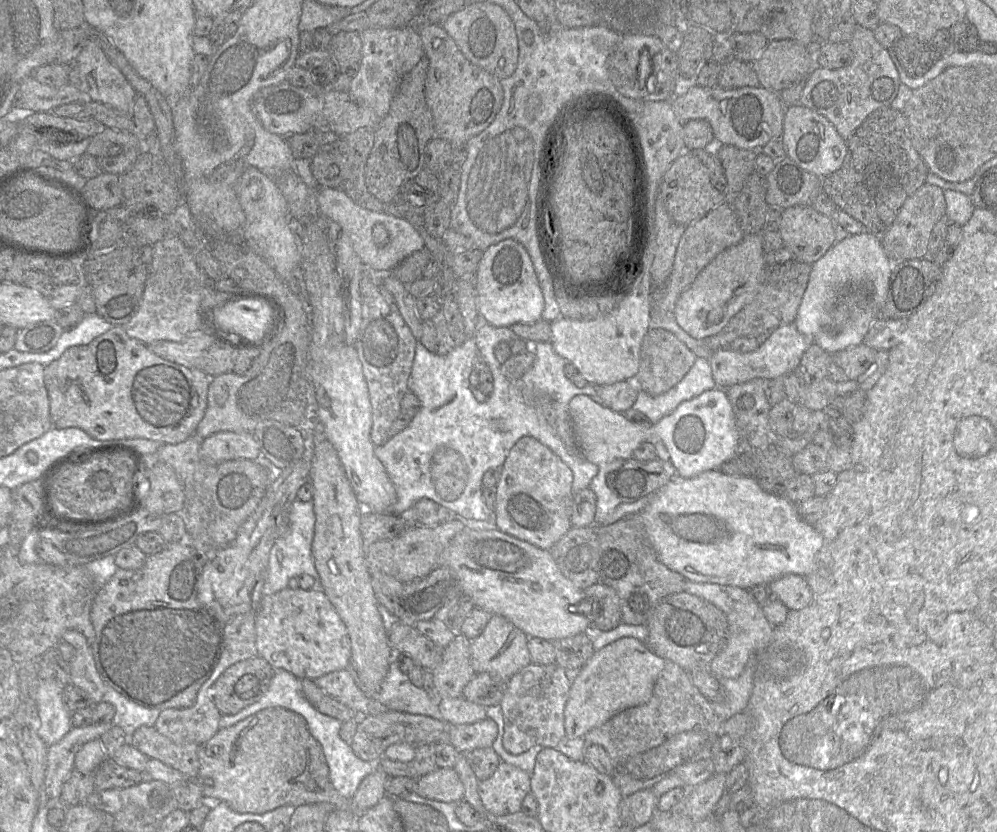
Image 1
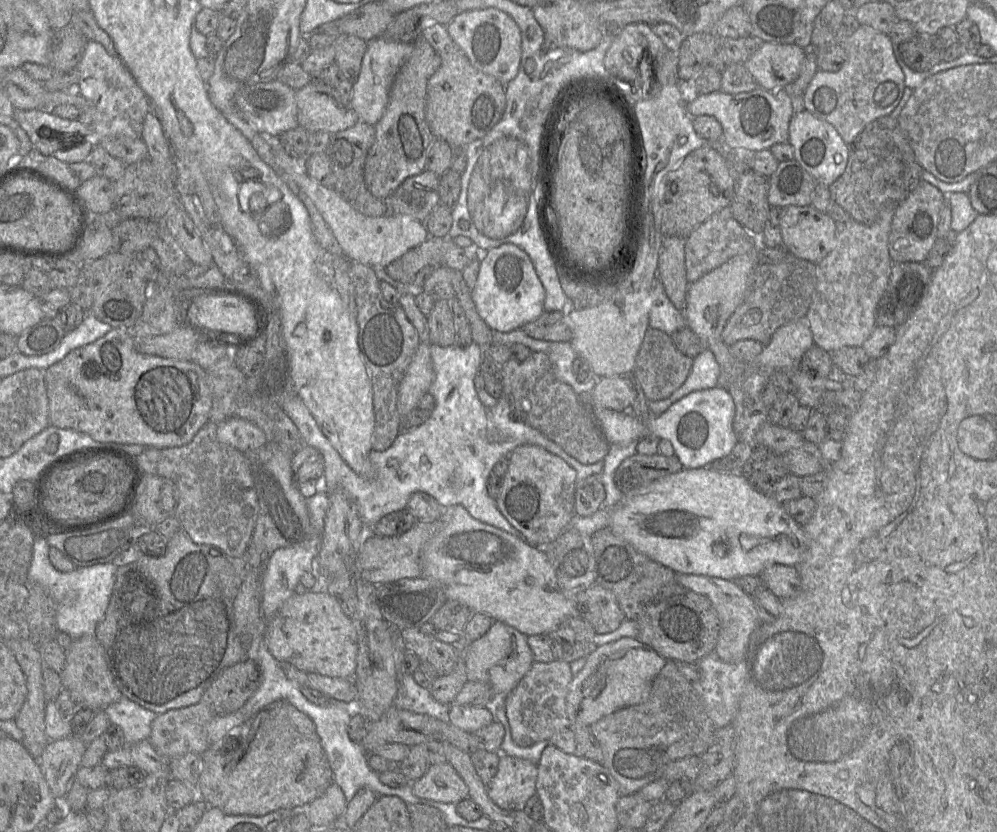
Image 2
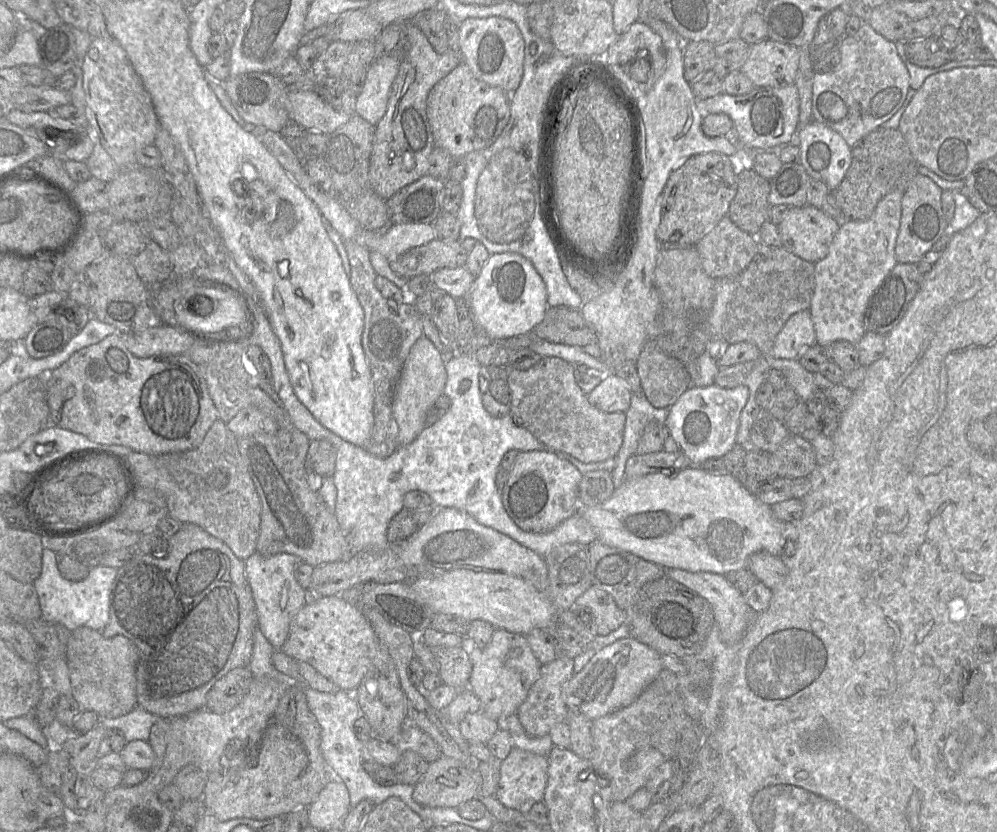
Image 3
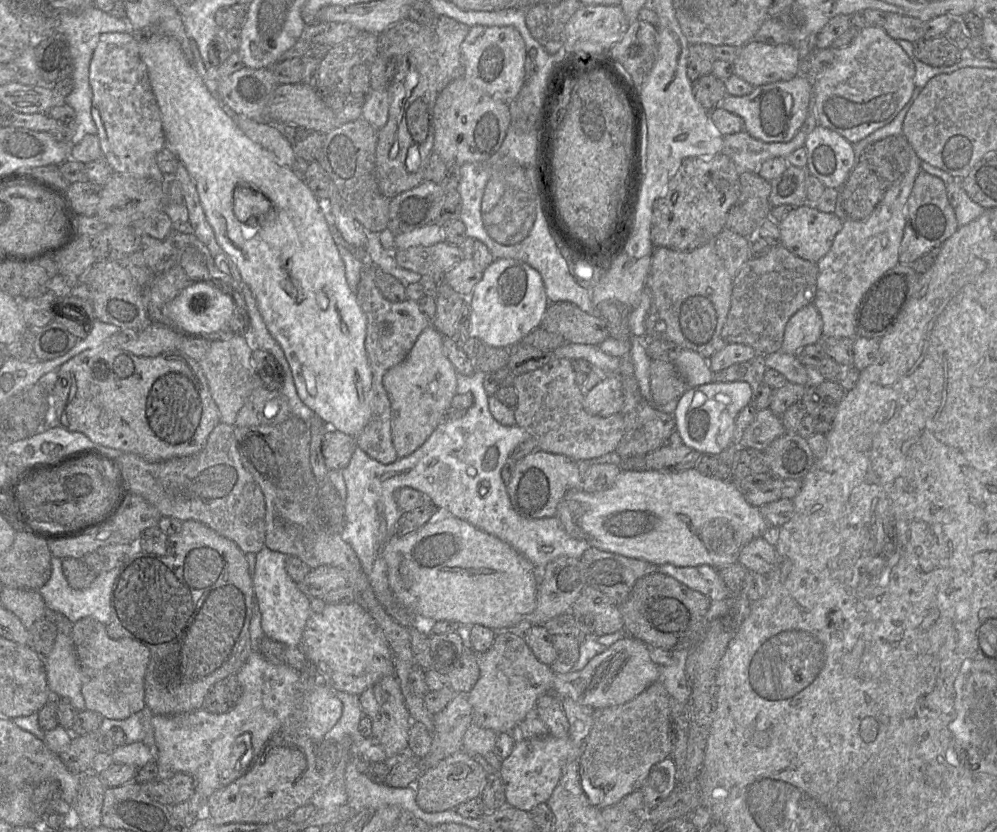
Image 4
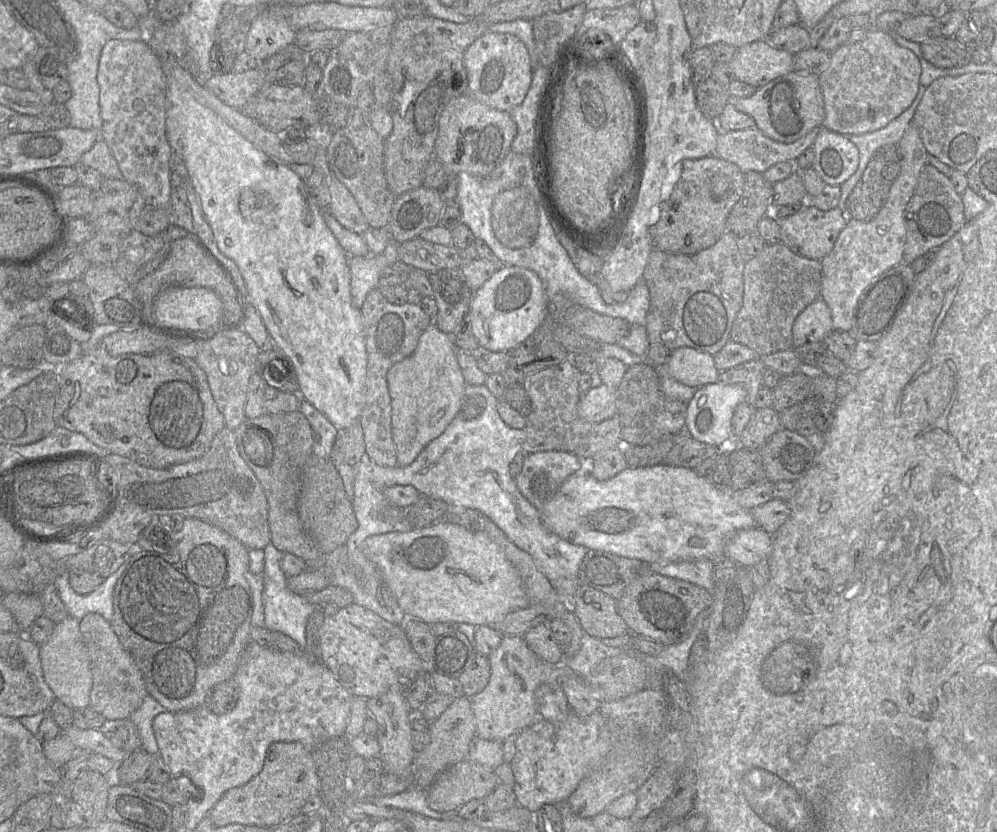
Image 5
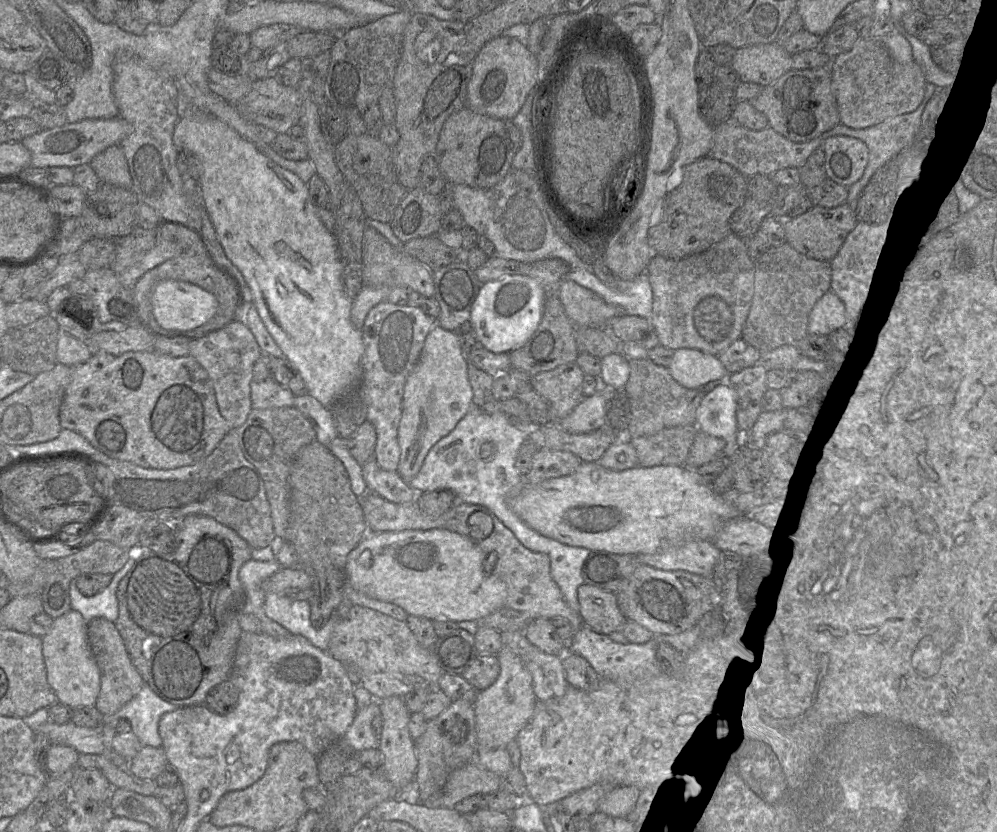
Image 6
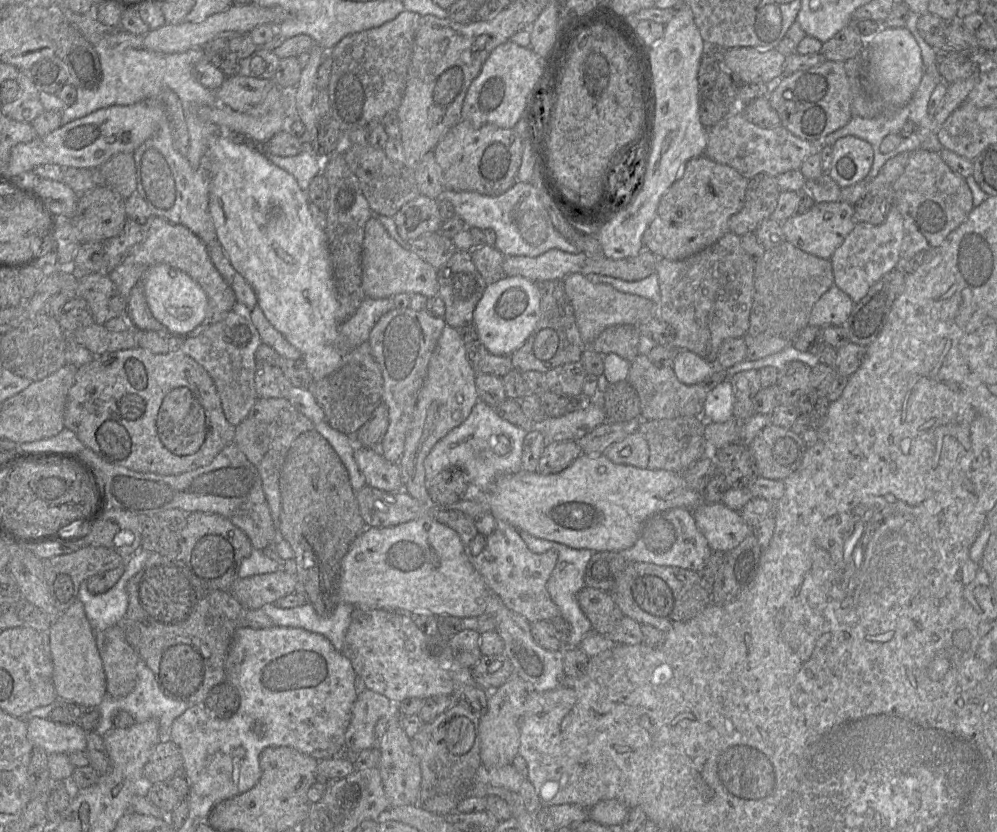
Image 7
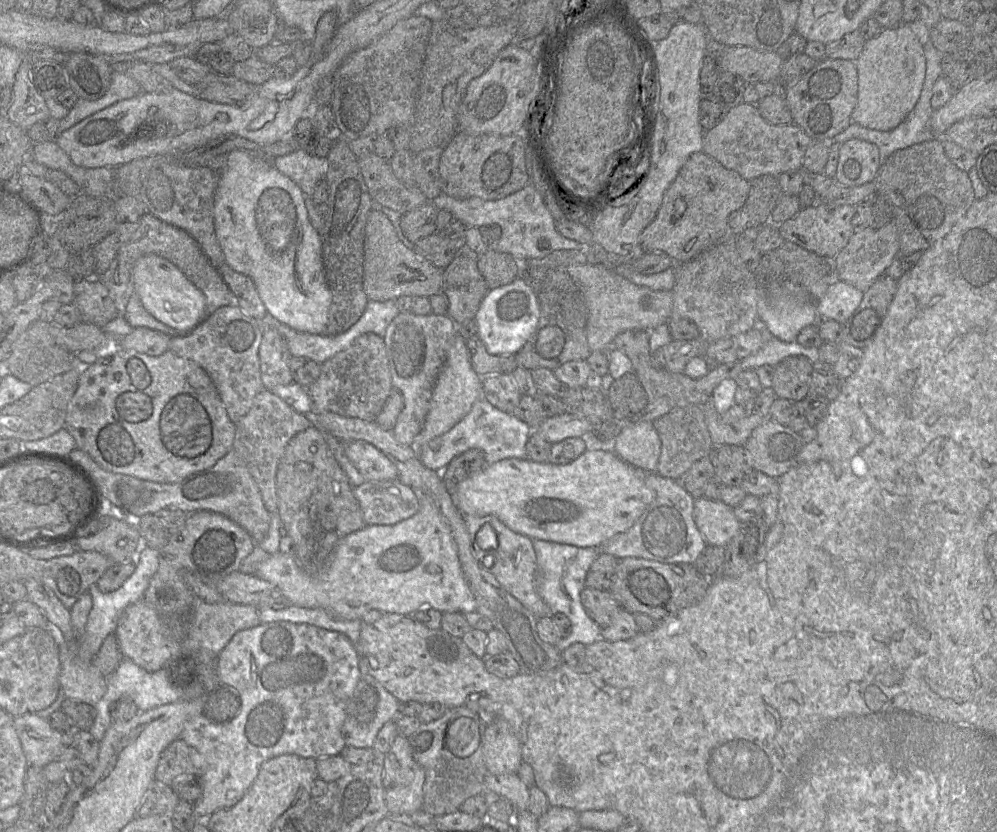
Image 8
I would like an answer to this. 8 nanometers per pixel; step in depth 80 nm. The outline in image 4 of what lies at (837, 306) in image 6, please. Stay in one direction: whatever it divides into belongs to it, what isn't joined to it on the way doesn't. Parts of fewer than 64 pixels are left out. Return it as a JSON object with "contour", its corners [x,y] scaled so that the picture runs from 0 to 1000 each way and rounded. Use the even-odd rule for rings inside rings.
{"contour":[[[816,365],[803,370],[788,389],[782,423],[799,427],[807,416],[821,412],[824,395],[825,386]]]}

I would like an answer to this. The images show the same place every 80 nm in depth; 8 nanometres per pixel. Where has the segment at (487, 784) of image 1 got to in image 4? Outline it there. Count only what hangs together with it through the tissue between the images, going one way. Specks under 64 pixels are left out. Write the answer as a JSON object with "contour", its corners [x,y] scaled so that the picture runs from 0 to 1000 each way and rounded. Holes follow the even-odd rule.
{"contour":[[[552,882],[518,887],[513,906],[504,913],[501,927],[508,968],[532,976],[540,966],[549,965],[567,921],[575,913],[581,913],[584,898],[585,895],[576,894],[571,886],[558,887]]]}

